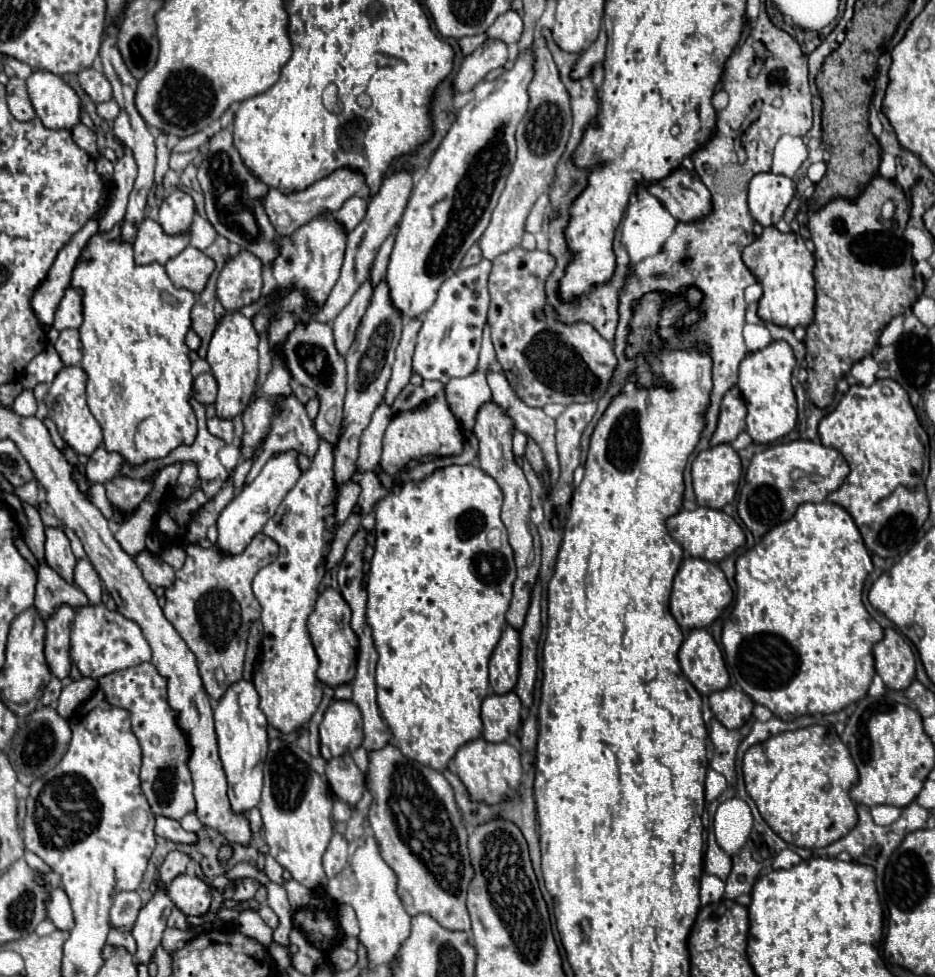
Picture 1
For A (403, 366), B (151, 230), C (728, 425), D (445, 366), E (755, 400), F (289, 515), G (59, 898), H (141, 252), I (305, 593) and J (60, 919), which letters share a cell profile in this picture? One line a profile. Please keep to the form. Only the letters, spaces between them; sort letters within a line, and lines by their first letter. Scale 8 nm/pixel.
A
B H
C
D
E
F I
G J

